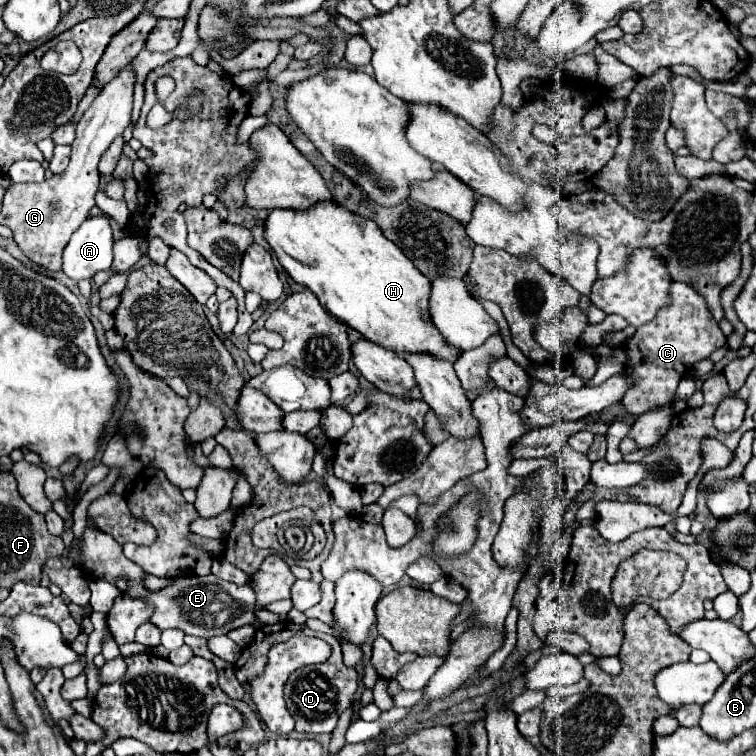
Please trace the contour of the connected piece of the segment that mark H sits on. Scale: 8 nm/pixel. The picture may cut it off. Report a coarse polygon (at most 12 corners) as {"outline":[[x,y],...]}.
{"outline":[[333,202],[273,210],[291,278],[365,340],[455,362],[429,278]]}

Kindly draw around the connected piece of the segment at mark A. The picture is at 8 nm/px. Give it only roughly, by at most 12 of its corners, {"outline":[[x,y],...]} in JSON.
{"outline":[[105,216],[87,218],[63,252],[71,280],[91,280],[113,262]]}

